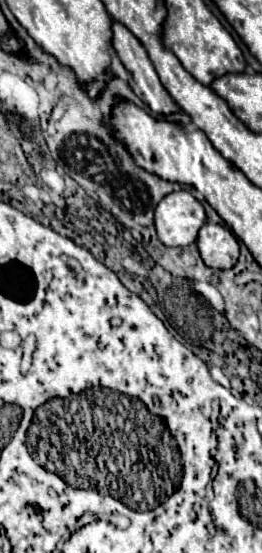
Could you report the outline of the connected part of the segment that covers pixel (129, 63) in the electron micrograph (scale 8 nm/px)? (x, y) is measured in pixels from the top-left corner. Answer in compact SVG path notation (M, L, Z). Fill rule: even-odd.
M113 22L113 46L121 64L129 72L129 86L157 116L171 116L179 112L169 92L165 92L145 48L141 42L119 22Z

